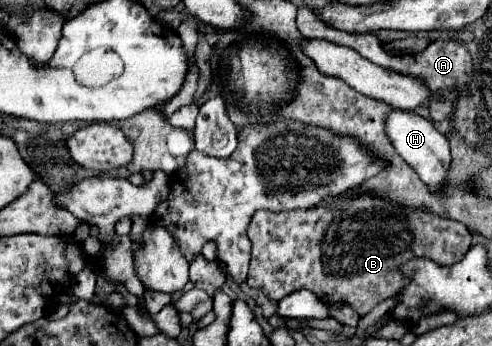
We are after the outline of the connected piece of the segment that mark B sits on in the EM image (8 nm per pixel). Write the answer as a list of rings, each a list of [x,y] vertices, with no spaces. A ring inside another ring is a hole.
[[[369,195],[339,199],[329,205],[319,205],[313,209],[299,209],[287,211],[287,215],[275,215],[271,211],[259,209],[247,231],[253,251],[251,251],[251,267],[247,283],[253,289],[261,289],[269,299],[279,301],[281,297],[297,291],[309,289],[313,291],[323,303],[343,303],[349,301],[359,317],[367,315],[377,303],[389,299],[405,285],[399,267],[413,257],[429,257],[435,259],[439,265],[453,265],[467,253],[473,237],[469,237],[469,229],[445,217],[437,217],[429,211],[415,211],[405,209],[395,203],[387,203]]]

